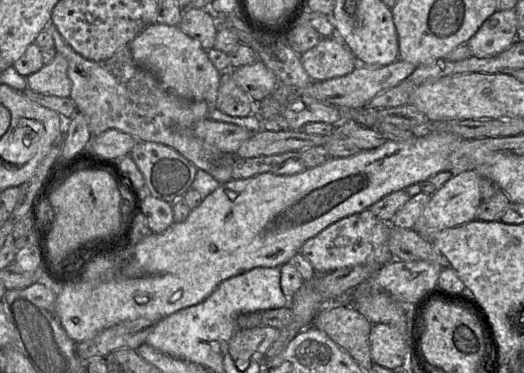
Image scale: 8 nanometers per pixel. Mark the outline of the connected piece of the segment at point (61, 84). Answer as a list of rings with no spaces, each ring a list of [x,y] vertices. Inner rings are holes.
[[[56,52],[52,62],[27,76],[27,87],[36,93],[69,97],[71,81],[68,77],[68,61]]]

